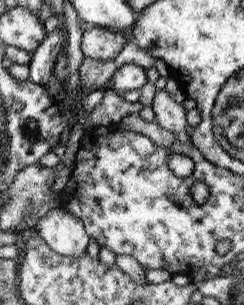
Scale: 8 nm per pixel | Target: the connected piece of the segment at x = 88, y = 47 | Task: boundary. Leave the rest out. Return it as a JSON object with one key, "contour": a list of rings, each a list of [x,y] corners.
{"contour":[[[94,26],[82,32],[80,50],[84,58],[104,61],[114,58],[124,44],[121,32]]]}

